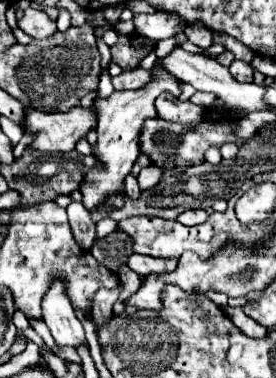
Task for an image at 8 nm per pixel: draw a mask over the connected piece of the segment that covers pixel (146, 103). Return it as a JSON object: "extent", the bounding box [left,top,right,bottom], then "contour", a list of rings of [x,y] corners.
{"extent":[81,67,181,211],"contour":[[[153,67],[155,79],[137,91],[115,91],[107,99],[97,99],[97,143],[93,145],[93,157],[95,165],[83,175],[81,181],[81,195],[83,205],[89,211],[95,211],[103,203],[111,203],[113,209],[121,209],[125,203],[125,177],[129,175],[135,159],[139,157],[137,151],[137,135],[141,133],[141,123],[149,117],[157,117],[155,111],[155,99],[163,91],[169,91],[173,95],[179,95],[181,89],[177,85],[177,79],[173,75],[165,75],[159,67]]]}

